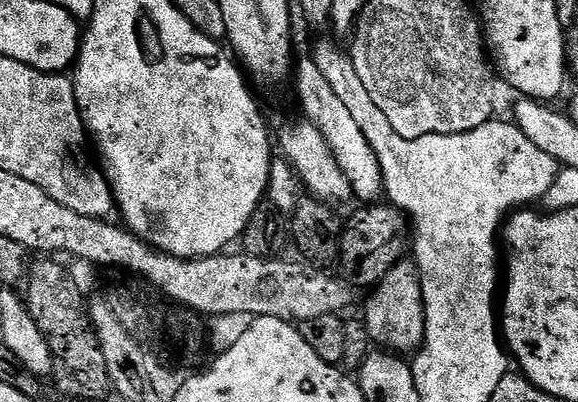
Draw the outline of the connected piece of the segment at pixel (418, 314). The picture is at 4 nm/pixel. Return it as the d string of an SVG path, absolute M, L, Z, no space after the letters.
M409 258L401 260L375 285L368 296L363 323L369 332L370 341L382 349L392 350L397 354L412 353L422 343L425 334L423 290L417 265Z

